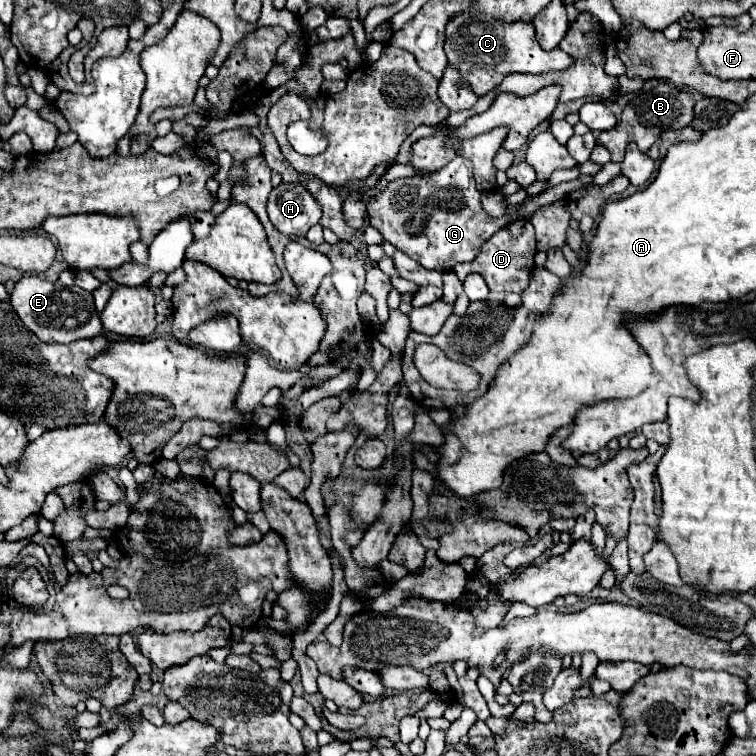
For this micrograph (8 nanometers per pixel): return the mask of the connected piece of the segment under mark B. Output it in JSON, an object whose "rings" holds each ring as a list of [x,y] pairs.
{"rings":[[[658,82],[652,84],[644,90],[640,90],[624,108],[620,122],[606,132],[600,132],[598,136],[598,144],[604,144],[610,154],[612,154],[612,162],[622,162],[624,160],[624,150],[630,142],[636,142],[638,148],[642,152],[646,152],[664,130],[678,130],[684,128],[692,122],[694,118],[694,98],[690,92],[676,88],[674,84],[668,82]]]}

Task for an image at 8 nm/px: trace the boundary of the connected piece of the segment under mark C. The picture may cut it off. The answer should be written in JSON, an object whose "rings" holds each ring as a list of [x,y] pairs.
{"rings":[[[462,12],[454,16],[446,26],[444,50],[448,62],[462,72],[462,78],[470,84],[476,96],[484,96],[494,90],[508,74],[542,74],[550,70],[566,70],[574,64],[574,58],[560,48],[550,52],[542,50],[536,42],[532,22],[500,22],[482,12]]]}

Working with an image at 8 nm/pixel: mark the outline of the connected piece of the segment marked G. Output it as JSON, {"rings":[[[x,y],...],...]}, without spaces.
{"rings":[[[454,158],[444,168],[426,174],[392,180],[382,192],[374,194],[368,204],[370,226],[376,228],[386,242],[408,254],[426,270],[452,270],[458,262],[470,262],[478,248],[500,228],[508,218],[490,218],[482,210],[480,192],[472,178],[472,164],[466,158]]]}

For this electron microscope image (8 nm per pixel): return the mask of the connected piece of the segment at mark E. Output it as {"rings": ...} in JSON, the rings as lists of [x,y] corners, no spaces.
{"rings":[[[24,276],[16,282],[10,304],[24,322],[28,330],[32,330],[42,342],[58,342],[70,344],[74,340],[92,338],[102,332],[102,322],[94,312],[92,294],[78,286],[64,286],[62,282],[48,282],[38,276]]]}

